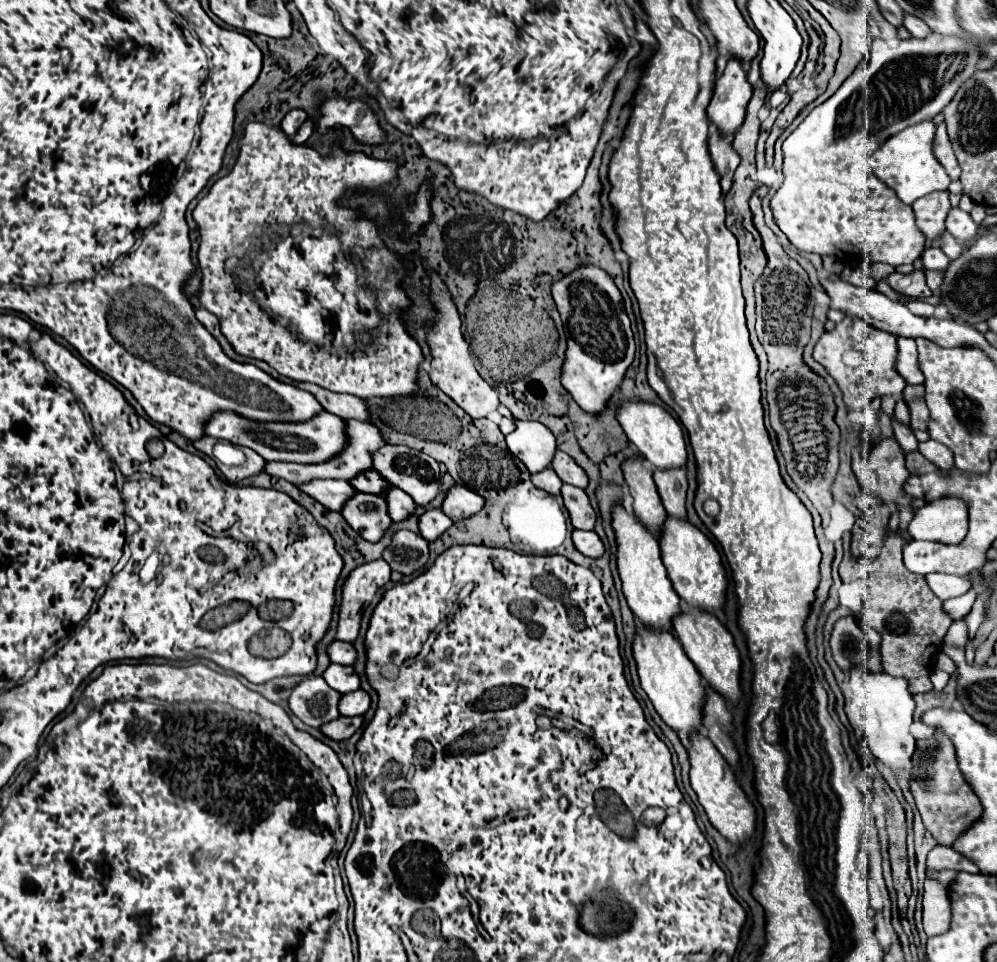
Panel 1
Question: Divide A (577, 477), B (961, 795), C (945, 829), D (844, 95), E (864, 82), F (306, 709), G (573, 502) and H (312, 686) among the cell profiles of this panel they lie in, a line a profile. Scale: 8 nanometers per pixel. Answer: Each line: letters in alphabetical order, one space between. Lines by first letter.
A
B C
D E
F H
G

